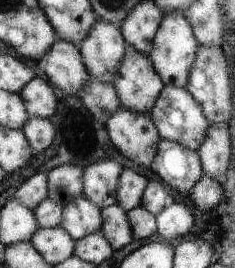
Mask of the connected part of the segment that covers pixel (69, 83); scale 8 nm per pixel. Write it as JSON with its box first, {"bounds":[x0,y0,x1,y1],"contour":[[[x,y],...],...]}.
{"bounds":[40,34,90,96],"contour":[[[56,34],[51,50],[42,58],[40,65],[49,78],[48,82],[65,94],[79,96],[82,87],[90,78],[79,46],[62,40],[59,34]]]}

